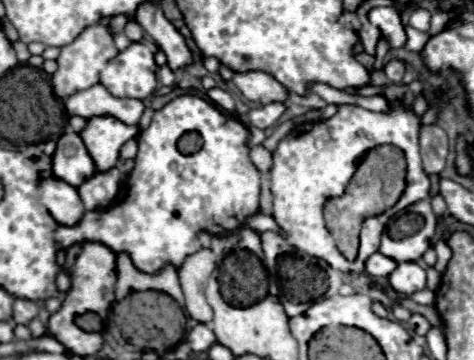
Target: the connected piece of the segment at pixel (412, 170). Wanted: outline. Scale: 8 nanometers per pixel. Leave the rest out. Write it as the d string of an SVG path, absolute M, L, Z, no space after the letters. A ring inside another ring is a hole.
M390 103L390 111L374 113L356 105L342 105L338 113L326 121L318 123L302 123L296 125L292 133L288 133L274 151L274 165L270 169L272 181L272 195L274 195L274 213L272 217L282 229L284 239L298 251L304 251L312 257L324 259L338 271L364 271L364 261L378 251L380 233L386 227L388 219L392 219L404 207L430 197L430 181L420 163L419 133L422 125L436 123L438 109L428 107L428 111L418 117L412 109L406 109L400 103ZM382 143L396 145L404 151L406 157L406 189L404 195L398 199L394 209L388 209L380 215L368 217L360 231L360 247L354 261L348 261L336 247L330 231L324 225L322 207L330 197L340 197L350 183L354 171L358 169L364 155Z

